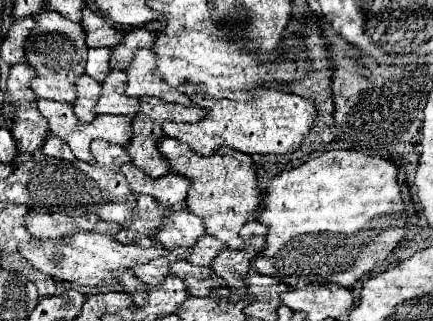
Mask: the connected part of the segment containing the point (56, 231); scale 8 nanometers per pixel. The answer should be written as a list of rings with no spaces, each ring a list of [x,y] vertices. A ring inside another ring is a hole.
[[[29,209],[27,215],[23,215],[23,221],[33,237],[65,237],[75,229],[83,229],[83,231],[95,229],[99,217],[91,213],[83,217],[69,217],[63,213],[39,213]]]

